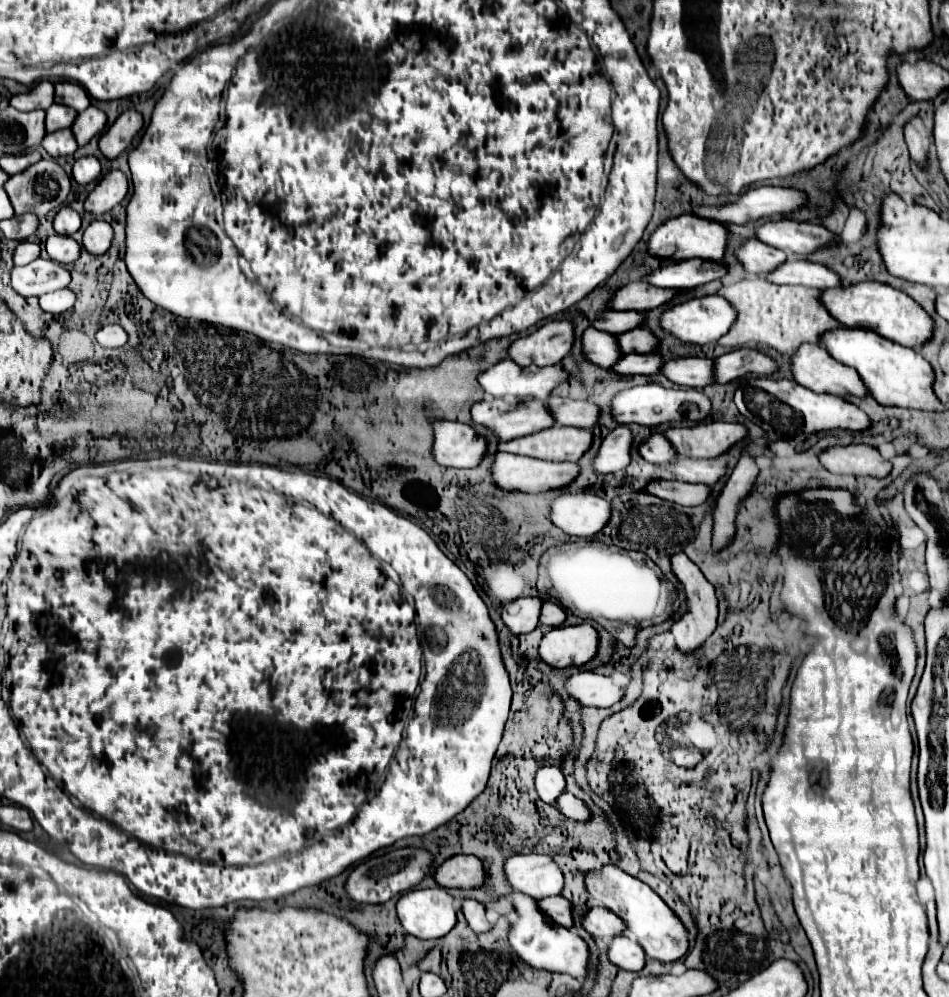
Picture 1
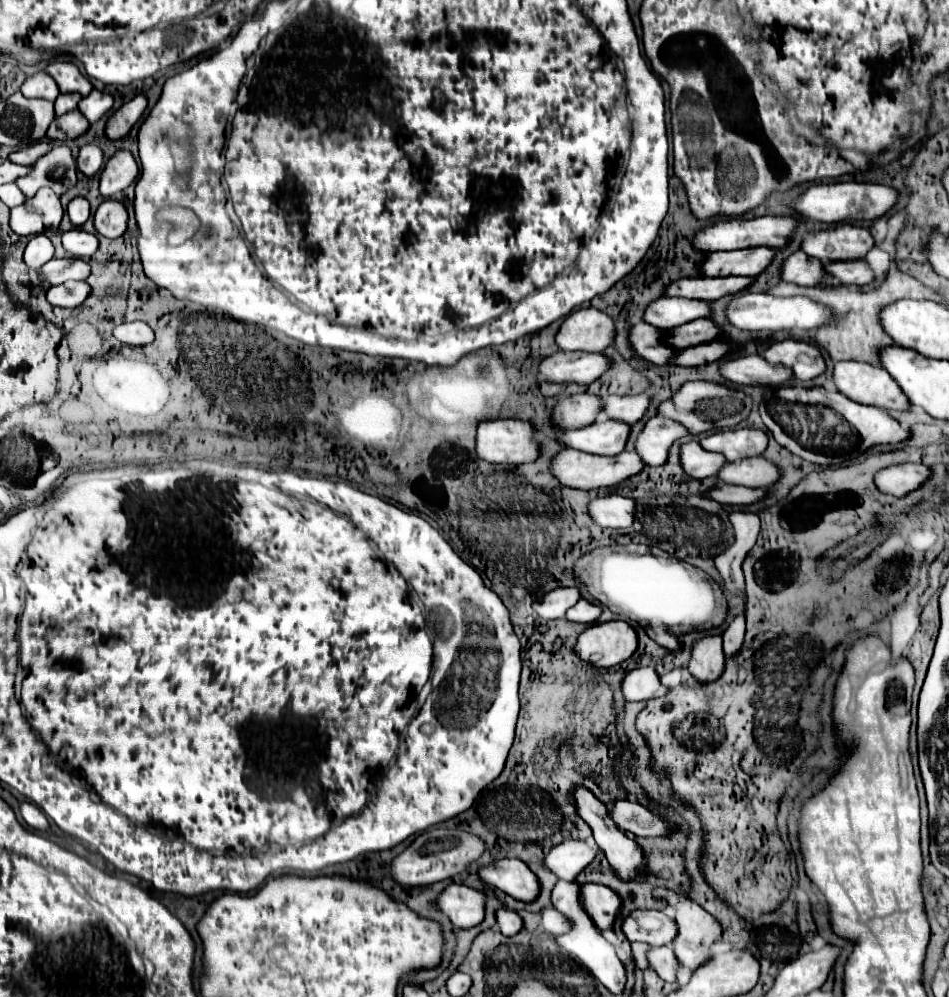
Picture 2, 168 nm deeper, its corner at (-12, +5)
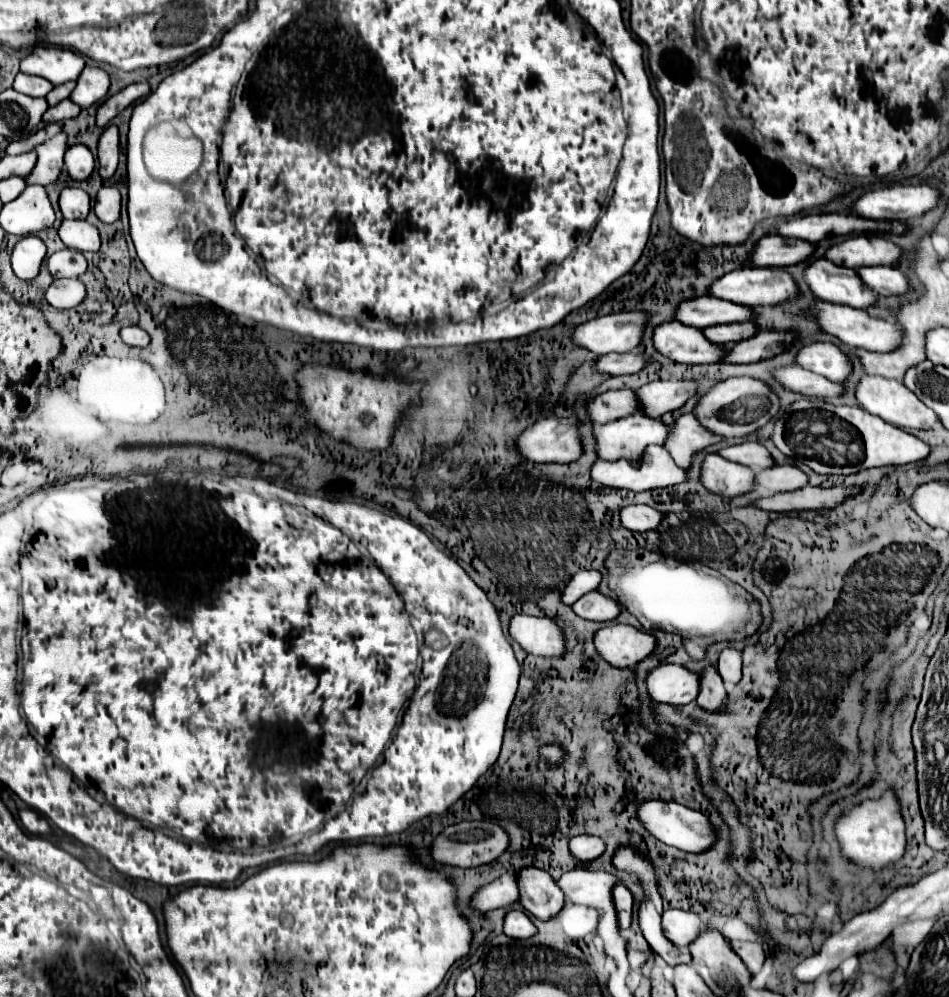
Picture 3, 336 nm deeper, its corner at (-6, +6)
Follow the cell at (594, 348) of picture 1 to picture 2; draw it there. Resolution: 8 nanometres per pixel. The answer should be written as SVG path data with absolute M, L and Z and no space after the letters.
M637 323L629 329L627 333L627 341L629 347L633 349L635 355L639 355L641 359L647 359L655 365L665 365L667 359L673 355L673 349L663 345L659 341L659 329L653 325L645 325L645 323Z

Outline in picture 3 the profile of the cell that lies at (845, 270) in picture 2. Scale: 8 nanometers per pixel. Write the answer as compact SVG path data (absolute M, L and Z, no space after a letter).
M867 266L859 268L861 280L881 296L905 296L909 294L909 278L893 266Z

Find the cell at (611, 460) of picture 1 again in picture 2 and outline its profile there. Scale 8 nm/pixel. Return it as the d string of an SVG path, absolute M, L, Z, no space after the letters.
M655 415L647 421L643 431L635 439L635 453L643 457L645 465L661 465L667 461L669 445L683 435L687 435L687 429L683 429L683 425Z

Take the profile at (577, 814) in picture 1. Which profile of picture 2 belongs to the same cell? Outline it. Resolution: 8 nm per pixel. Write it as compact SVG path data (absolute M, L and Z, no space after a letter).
M619 799L607 807L611 813L611 819L615 819L617 829L633 833L633 835L657 837L657 835L665 835L673 825L663 815L657 815L645 805L639 805L629 799Z

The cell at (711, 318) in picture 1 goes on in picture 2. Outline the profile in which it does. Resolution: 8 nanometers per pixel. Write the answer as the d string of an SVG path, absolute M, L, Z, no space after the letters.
M741 293L727 303L725 317L733 327L745 329L745 331L789 329L789 331L803 333L805 329L815 329L815 327L827 323L831 319L831 313L823 305L811 301L809 297L771 297L767 293Z

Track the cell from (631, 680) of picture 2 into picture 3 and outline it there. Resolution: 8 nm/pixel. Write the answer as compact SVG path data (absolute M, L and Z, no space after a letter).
M665 664L649 672L647 688L655 702L667 702L675 706L689 704L699 692L699 674L685 666Z

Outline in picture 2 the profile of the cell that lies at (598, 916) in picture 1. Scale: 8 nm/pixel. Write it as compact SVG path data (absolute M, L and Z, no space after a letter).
M635 909L623 919L621 929L629 941L643 941L653 947L671 945L675 937L675 923L661 911Z

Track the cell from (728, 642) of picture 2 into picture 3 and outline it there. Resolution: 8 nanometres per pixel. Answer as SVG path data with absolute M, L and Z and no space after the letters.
M734 648L724 649L719 656L719 674L723 682L737 684L742 677L742 652Z

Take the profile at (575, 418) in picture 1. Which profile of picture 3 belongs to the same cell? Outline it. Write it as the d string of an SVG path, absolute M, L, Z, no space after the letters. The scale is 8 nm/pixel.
M665 380L665 382L651 382L637 390L645 414L653 418L661 418L667 412L679 410L697 394L695 380Z

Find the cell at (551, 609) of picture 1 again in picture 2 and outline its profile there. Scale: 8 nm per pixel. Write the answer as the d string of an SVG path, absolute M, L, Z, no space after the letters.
M579 599L571 609L567 609L567 619L569 621L579 621L579 623L593 623L599 617L601 609L585 599Z

